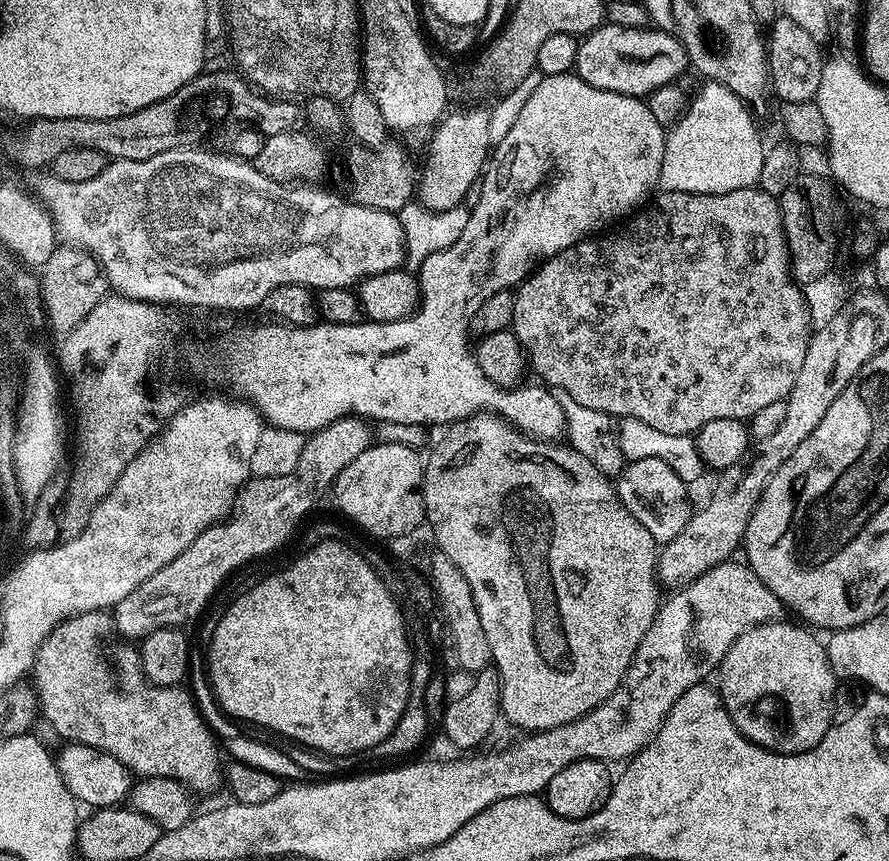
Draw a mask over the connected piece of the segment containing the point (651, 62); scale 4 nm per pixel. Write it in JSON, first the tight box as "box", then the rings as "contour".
{"box":[574,22,688,98],"contour":[[[605,22],[580,40],[574,72],[575,75],[581,76],[590,86],[594,86],[598,90],[610,90],[627,96],[647,98],[658,87],[679,81],[681,79],[679,76],[683,74],[684,68],[688,67],[688,56],[684,52],[684,47],[671,32],[649,27],[627,28]]]}

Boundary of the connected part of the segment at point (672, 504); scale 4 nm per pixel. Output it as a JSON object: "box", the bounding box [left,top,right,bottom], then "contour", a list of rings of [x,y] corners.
{"box":[618,458,693,545],"contour":[[[658,458],[633,459],[625,463],[624,471],[618,477],[620,501],[661,545],[682,534],[686,522],[692,517],[693,509],[688,508],[688,488],[685,480],[678,478],[678,474]]]}

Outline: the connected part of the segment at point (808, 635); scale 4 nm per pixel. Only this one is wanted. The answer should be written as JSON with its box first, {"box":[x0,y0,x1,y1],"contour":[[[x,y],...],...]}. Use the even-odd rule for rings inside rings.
{"box":[718,622,838,754],"contour":[[[769,622],[759,624],[756,628],[746,630],[746,634],[738,637],[730,646],[724,660],[720,663],[718,676],[720,684],[718,691],[728,707],[730,718],[738,726],[738,730],[746,738],[750,738],[758,746],[769,748],[771,752],[782,754],[798,754],[818,746],[822,738],[826,738],[826,730],[837,719],[836,712],[836,684],[838,677],[828,661],[828,649],[815,636],[815,631],[807,627],[799,628],[796,624],[789,622]],[[759,700],[776,700],[772,708],[776,711],[773,718],[768,712],[756,712],[756,703]]]}

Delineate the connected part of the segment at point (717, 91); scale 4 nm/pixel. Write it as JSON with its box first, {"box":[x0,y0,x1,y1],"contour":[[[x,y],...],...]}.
{"box":[659,82,766,194],"contour":[[[711,82],[701,83],[696,97],[687,101],[686,107],[675,123],[667,129],[662,154],[662,174],[659,187],[666,192],[690,194],[726,194],[730,190],[754,188],[760,183],[766,144],[760,141],[760,132],[752,121],[749,105],[745,104],[726,86]]]}

